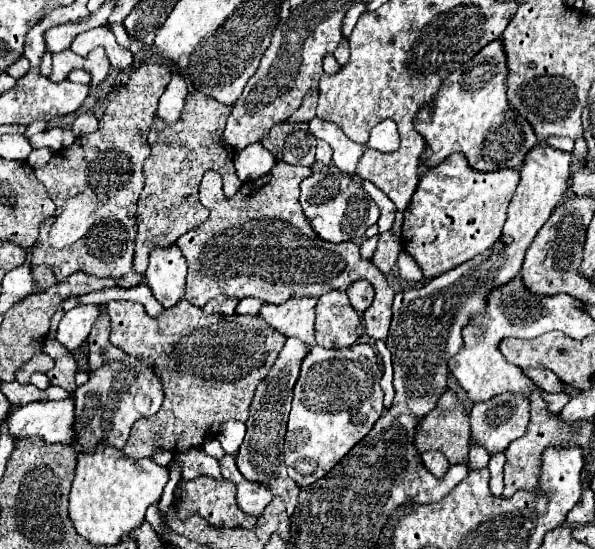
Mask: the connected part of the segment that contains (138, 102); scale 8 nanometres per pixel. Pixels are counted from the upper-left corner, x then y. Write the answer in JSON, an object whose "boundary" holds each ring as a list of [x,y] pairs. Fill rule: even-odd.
{"boundary":[[[154,60],[140,64],[132,70],[128,84],[120,88],[114,100],[108,102],[104,116],[100,118],[98,130],[76,138],[72,146],[58,150],[44,168],[36,170],[36,178],[46,186],[48,196],[56,204],[56,212],[40,224],[38,240],[32,246],[32,266],[50,266],[60,282],[66,280],[72,272],[86,272],[96,278],[114,278],[116,286],[120,288],[132,288],[144,282],[144,276],[138,276],[138,272],[134,272],[132,268],[136,238],[136,202],[144,188],[142,162],[150,154],[146,134],[152,124],[158,100],[164,94],[168,82],[170,68],[166,64],[158,64]]]}

